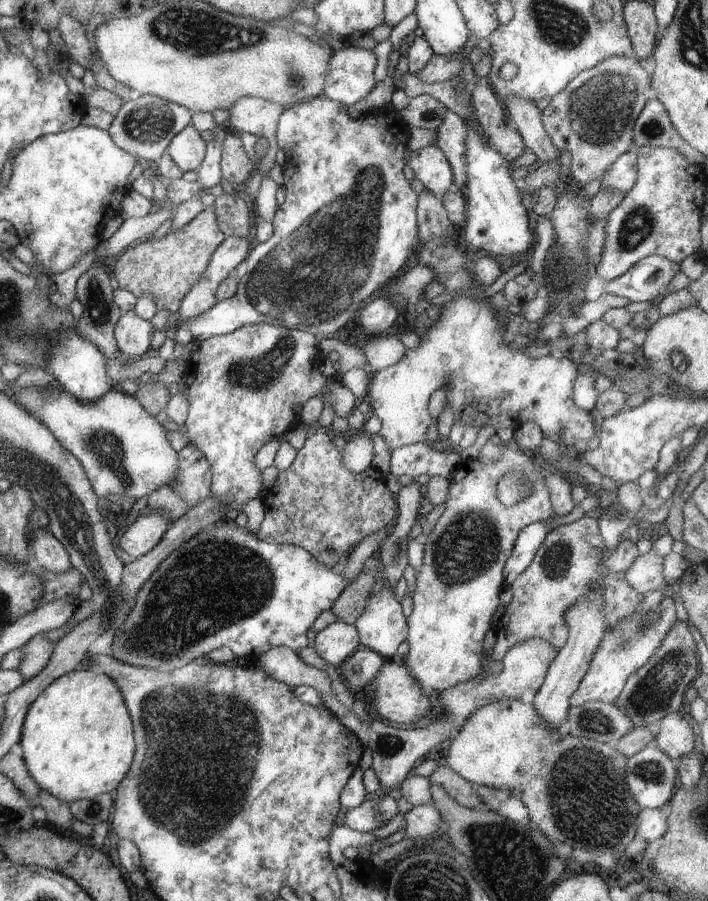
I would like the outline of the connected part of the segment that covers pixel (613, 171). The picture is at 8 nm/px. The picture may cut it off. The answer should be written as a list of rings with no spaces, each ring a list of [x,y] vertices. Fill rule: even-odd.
[[[634,150],[622,154],[610,166],[610,170],[604,175],[600,184],[600,190],[618,190],[624,196],[634,188],[639,172],[637,171],[637,154]]]

